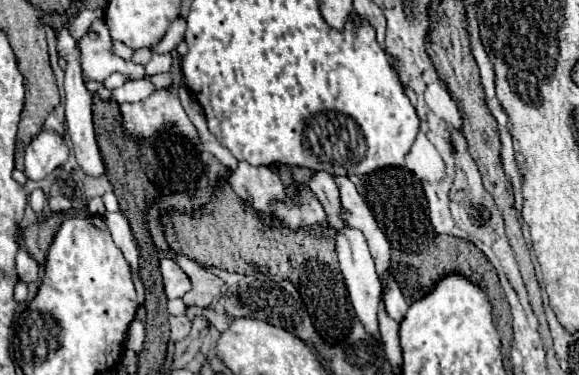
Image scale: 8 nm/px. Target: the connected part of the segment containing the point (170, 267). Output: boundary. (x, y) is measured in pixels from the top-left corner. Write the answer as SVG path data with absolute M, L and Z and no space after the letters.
M170 258L160 260L160 272L166 288L166 296L172 298L182 298L190 290L190 280L184 274L184 270Z

